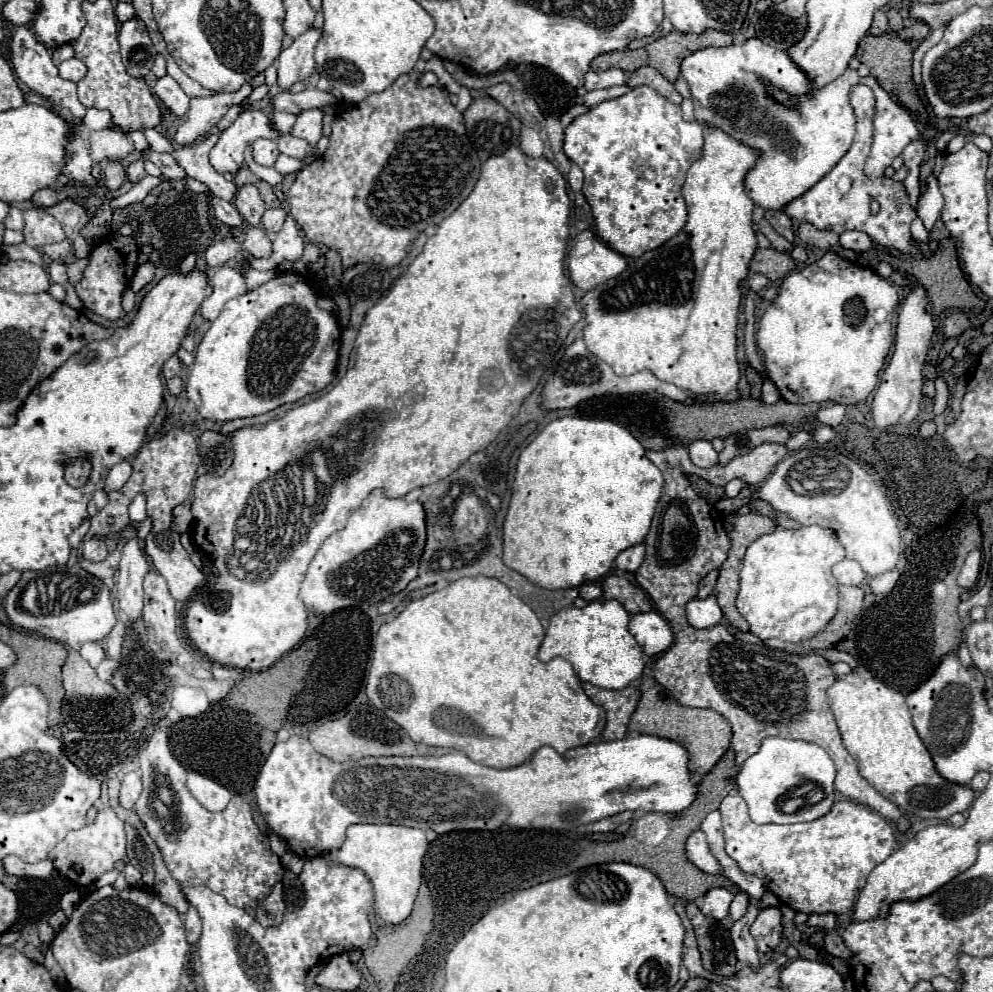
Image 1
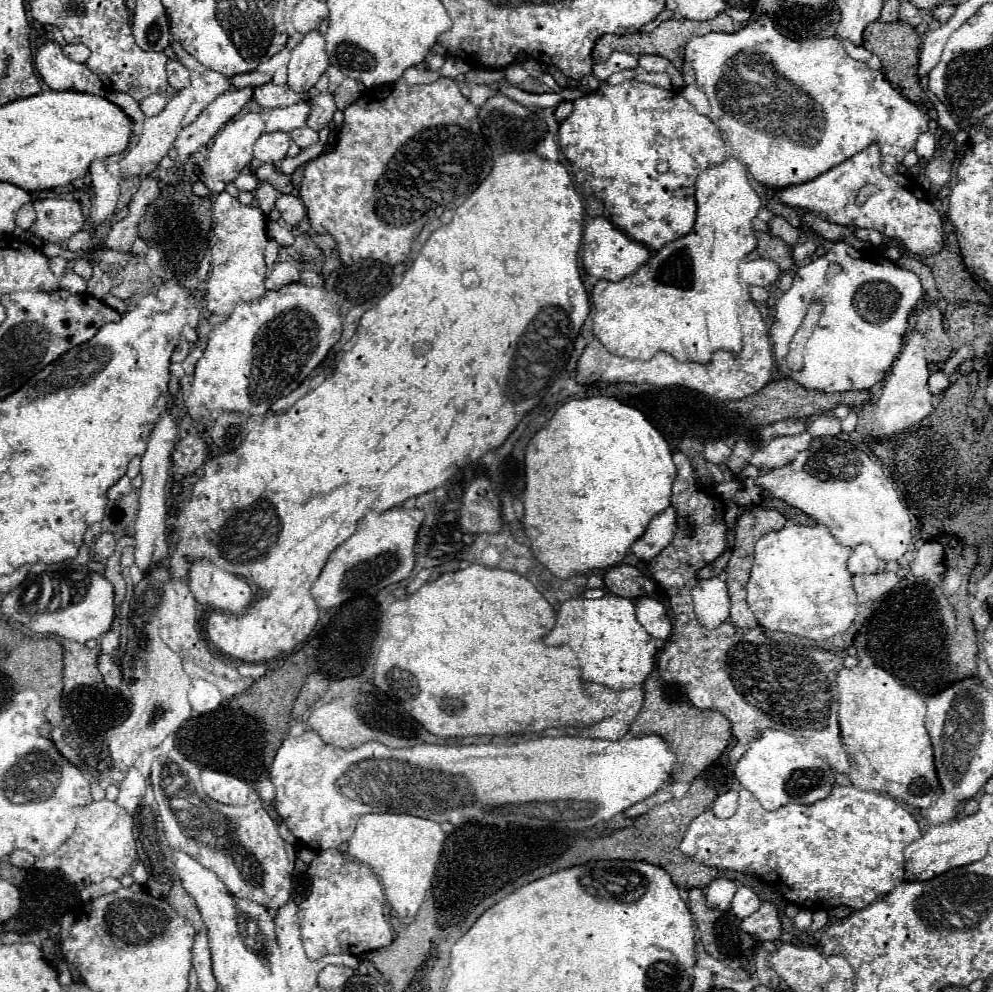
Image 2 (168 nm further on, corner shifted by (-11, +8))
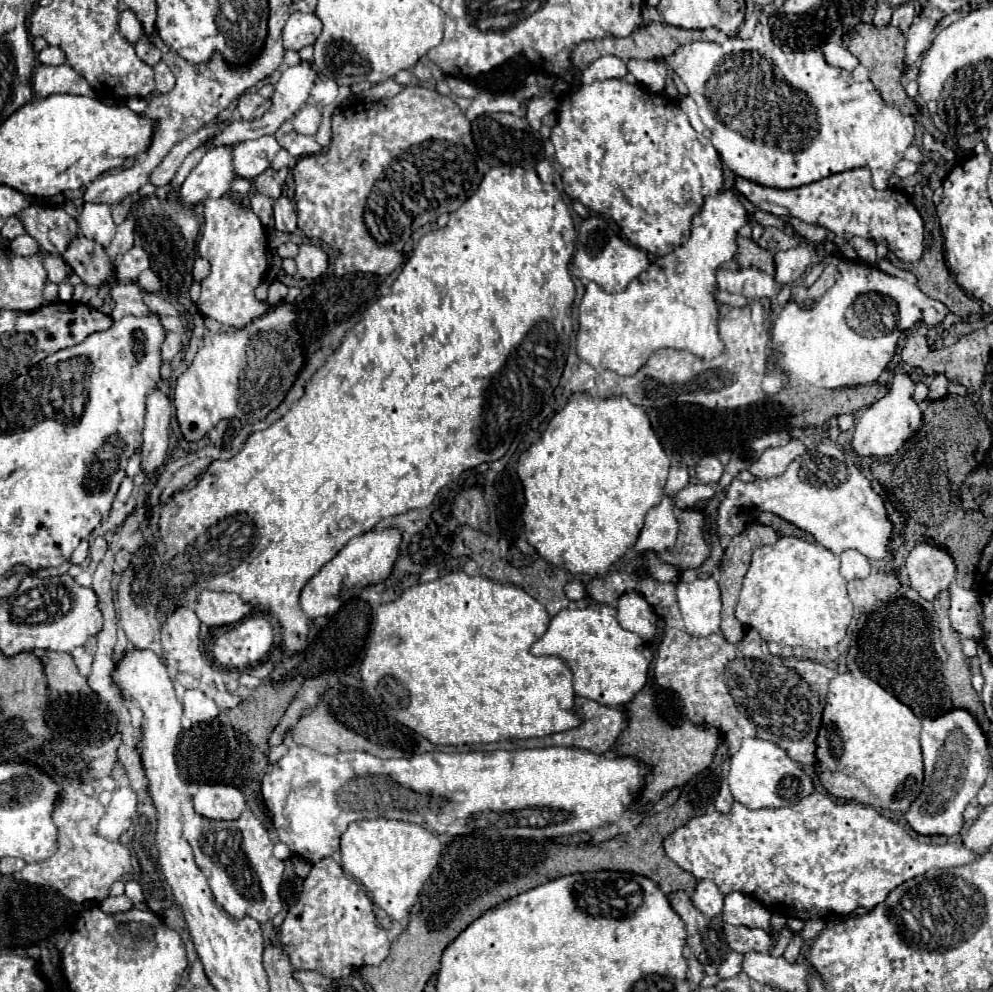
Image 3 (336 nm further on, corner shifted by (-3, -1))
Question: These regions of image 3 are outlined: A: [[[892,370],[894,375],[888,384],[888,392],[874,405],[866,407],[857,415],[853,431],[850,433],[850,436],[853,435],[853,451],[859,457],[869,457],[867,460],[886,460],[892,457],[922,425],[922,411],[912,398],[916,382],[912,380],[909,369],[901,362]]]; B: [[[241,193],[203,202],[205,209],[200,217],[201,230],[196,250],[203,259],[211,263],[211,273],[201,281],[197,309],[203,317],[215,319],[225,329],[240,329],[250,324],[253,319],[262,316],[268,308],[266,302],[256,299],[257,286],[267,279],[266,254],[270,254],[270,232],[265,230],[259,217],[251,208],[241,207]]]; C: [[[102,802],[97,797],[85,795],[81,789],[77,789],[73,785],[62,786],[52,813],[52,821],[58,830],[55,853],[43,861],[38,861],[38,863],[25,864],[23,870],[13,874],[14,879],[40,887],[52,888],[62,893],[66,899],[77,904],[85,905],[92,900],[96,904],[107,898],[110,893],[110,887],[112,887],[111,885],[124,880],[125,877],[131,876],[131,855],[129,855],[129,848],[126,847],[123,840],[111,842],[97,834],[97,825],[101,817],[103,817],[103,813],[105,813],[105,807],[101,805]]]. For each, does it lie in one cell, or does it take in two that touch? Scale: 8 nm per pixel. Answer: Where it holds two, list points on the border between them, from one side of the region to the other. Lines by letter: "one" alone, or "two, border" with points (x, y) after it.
A: one
B: one
C: one

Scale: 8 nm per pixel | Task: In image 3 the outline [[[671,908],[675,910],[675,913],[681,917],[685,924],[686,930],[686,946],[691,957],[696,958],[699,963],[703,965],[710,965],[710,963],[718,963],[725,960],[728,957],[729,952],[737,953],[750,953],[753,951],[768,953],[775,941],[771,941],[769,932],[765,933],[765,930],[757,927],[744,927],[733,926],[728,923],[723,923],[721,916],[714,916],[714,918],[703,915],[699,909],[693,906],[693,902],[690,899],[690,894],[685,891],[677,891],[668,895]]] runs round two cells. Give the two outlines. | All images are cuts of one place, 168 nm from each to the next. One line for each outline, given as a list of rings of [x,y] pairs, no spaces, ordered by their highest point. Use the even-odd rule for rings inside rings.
[[[677,891],[668,895],[671,908],[681,917],[685,924],[686,946],[691,957],[696,958],[703,965],[718,963],[728,957],[732,952],[726,942],[722,931],[721,916],[714,918],[703,915],[699,909],[693,906],[690,894],[685,891]]]
[[[722,924],[722,931],[732,952],[750,953],[753,951],[768,953],[775,941],[771,941],[769,932],[757,927],[733,926]]]

